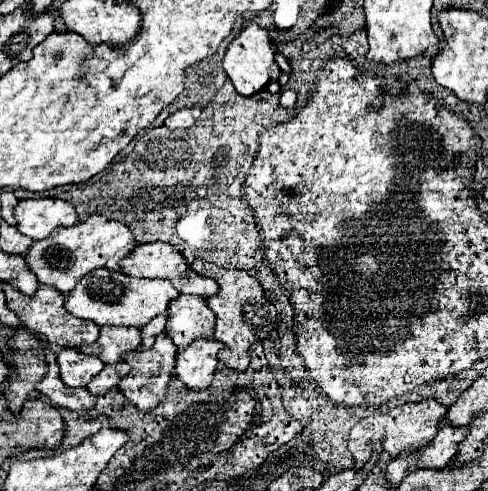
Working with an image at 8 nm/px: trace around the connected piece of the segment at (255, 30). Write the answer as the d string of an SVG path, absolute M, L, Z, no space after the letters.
M250 20L244 22L240 34L230 42L222 64L224 64L224 70L226 70L228 78L232 80L234 88L244 96L256 94L268 82L278 80L278 76L280 76L280 68L274 60L274 50L272 50L272 42L270 42L268 32L264 28L260 28L256 22L250 22Z

